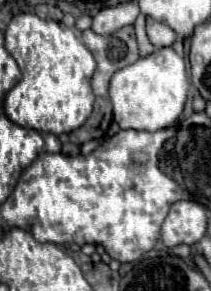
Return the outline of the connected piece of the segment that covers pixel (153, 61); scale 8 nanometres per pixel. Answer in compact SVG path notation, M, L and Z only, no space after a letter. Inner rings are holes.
M173 47L155 49L151 55L137 59L111 77L109 95L113 103L113 119L119 123L121 129L165 129L173 125L183 113L187 91L189 79L183 57L179 57Z

